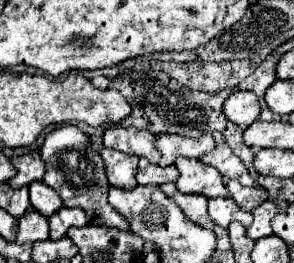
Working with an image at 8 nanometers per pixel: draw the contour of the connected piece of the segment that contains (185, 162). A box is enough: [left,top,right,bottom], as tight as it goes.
[176,158,230,198]

